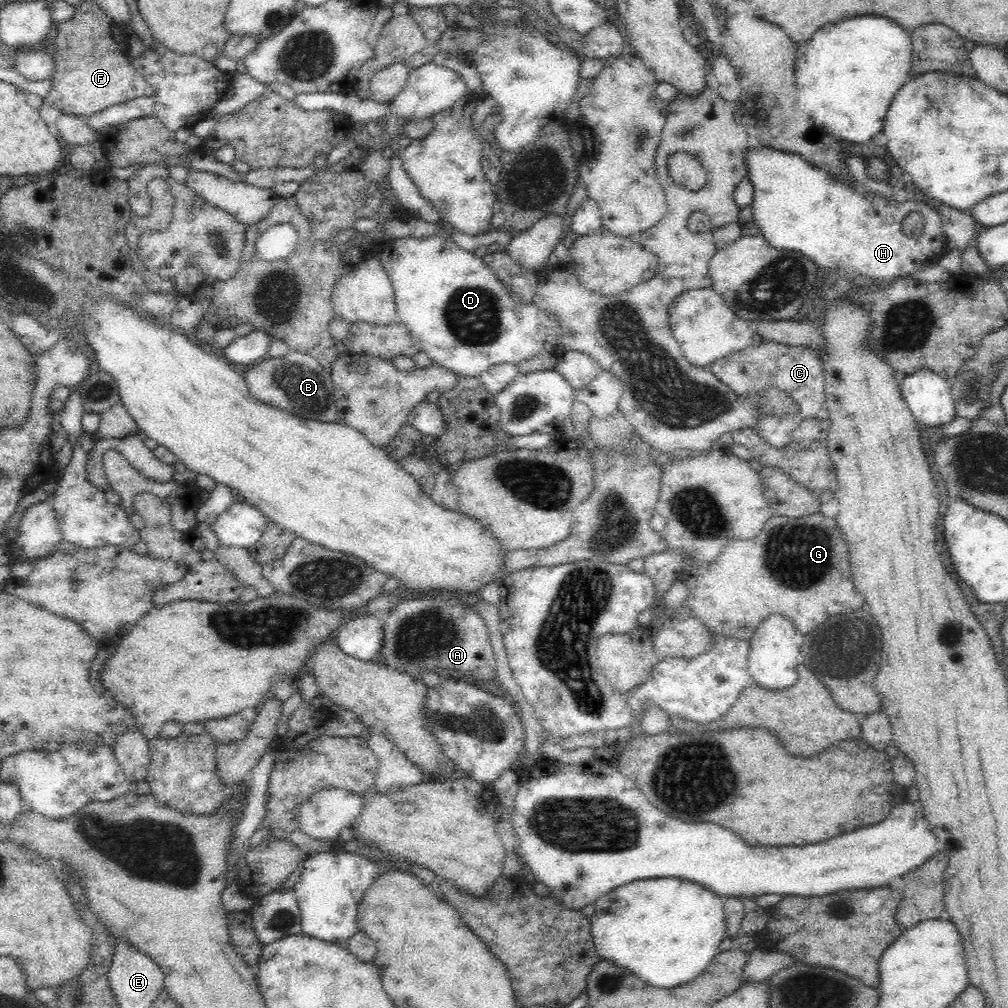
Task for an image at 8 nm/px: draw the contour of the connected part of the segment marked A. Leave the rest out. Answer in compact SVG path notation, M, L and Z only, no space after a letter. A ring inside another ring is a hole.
M444 594L406 595L397 606L390 610L382 624L382 648L376 663L382 663L394 670L404 671L414 679L421 680L424 671L434 672L443 678L464 679L468 683L490 682L496 675L496 661L490 643L490 635L484 621L473 608L466 608L460 596Z

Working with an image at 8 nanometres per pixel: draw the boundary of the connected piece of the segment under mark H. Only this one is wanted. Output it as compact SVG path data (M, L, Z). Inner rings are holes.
M750 148L746 153L748 178L753 186L752 199L753 222L758 224L760 232L770 246L778 250L798 250L810 260L814 260L820 268L829 270L843 270L854 281L866 284L870 282L886 283L898 278L912 277L922 270L926 270L936 260L940 260L944 249L948 249L947 240L942 228L942 220L924 202L888 202L879 194L868 194L853 186L852 182L836 180L826 169L818 168L811 162L804 160L799 154L772 149ZM915 210L923 215L924 230L920 236L906 237L902 233L902 218Z

